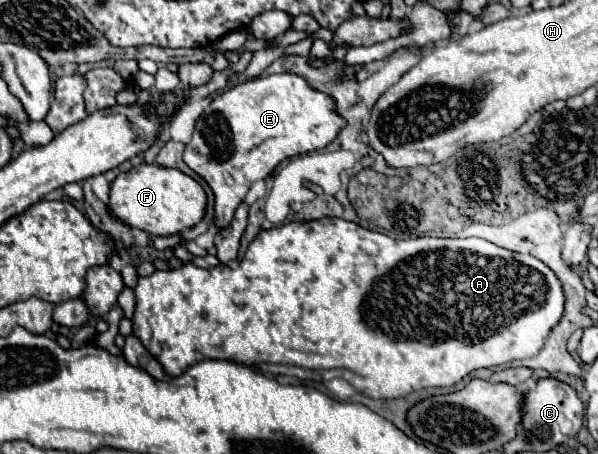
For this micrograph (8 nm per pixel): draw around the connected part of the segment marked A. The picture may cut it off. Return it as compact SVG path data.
M323 216L321 220L303 220L303 222L289 222L271 230L261 230L257 238L249 244L245 258L239 262L237 268L229 268L219 264L215 268L203 270L195 264L183 264L177 270L157 270L151 276L139 278L135 286L135 316L133 316L133 334L141 340L141 344L155 356L155 360L163 366L169 376L183 374L189 366L201 360L229 360L245 366L253 366L259 362L271 364L297 364L301 368L349 368L357 372L357 376L365 376L365 380L377 380L377 384L369 384L371 398L399 398L413 390L421 388L445 388L461 382L467 374L477 368L491 368L519 358L531 358L541 348L553 326L563 316L563 288L551 268L547 268L541 260L505 250L495 246L483 238L409 238L409 240L393 240L387 234L367 230L355 222Z

